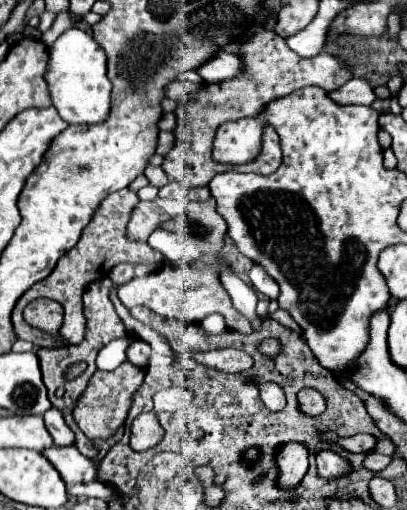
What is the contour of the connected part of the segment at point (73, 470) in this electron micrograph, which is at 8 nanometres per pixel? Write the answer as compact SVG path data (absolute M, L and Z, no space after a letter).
M52 446L50 450L44 450L44 456L60 472L66 484L96 480L96 464L90 458L82 456L74 446Z

